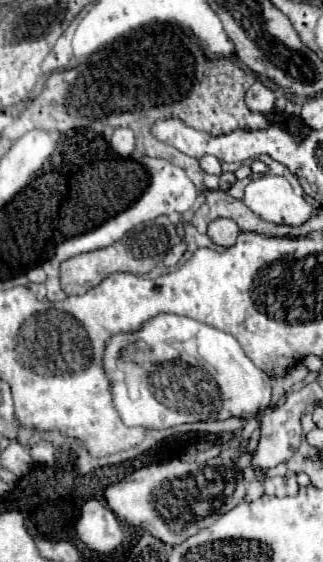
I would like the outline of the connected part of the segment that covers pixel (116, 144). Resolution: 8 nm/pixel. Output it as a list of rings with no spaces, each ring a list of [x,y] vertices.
[[[117,128],[111,136],[111,146],[115,148],[115,152],[119,152],[123,158],[131,156],[133,146],[135,146],[135,136],[129,128]]]

